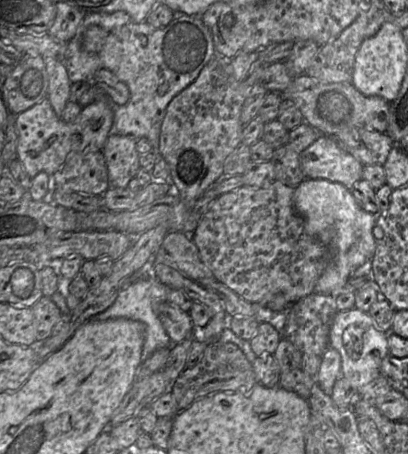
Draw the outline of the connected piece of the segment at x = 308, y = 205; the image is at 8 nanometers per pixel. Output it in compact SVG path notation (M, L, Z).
M304 179L295 186L294 205L303 217L307 233L330 250L330 261L319 277L314 292L338 296L344 291L353 272L375 253L373 229L377 216L363 211L350 189L325 179Z

